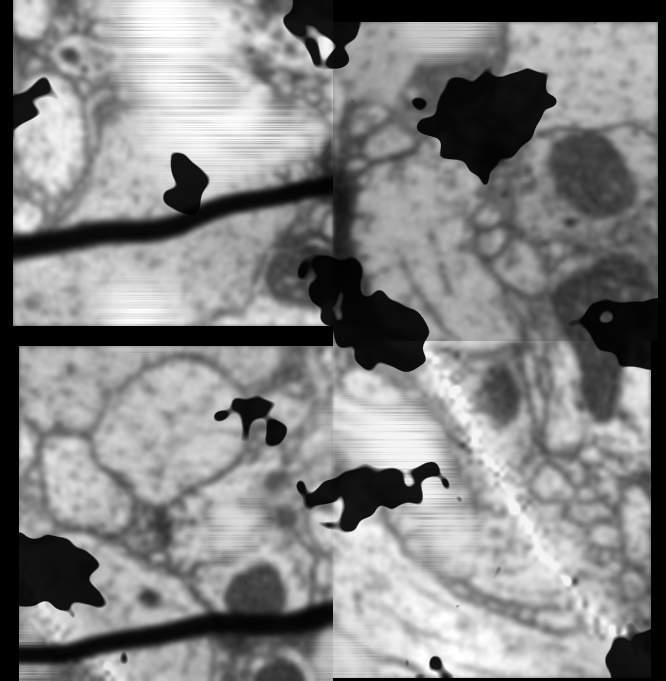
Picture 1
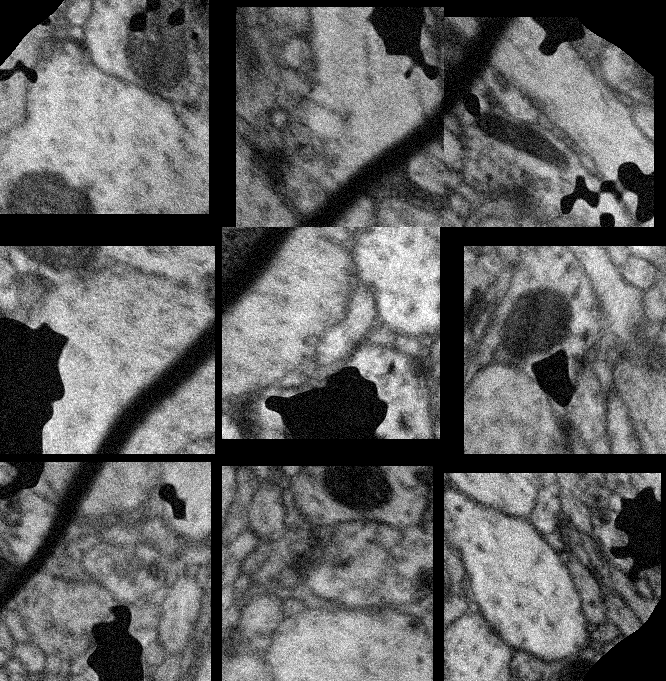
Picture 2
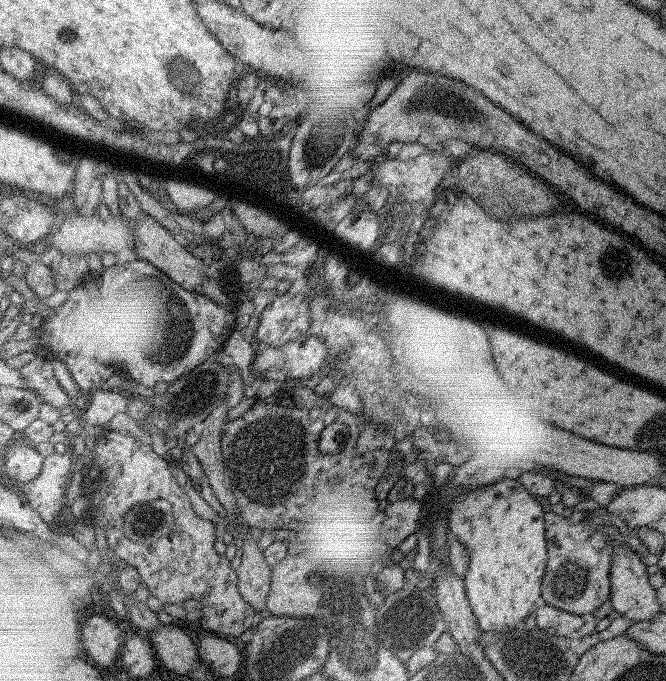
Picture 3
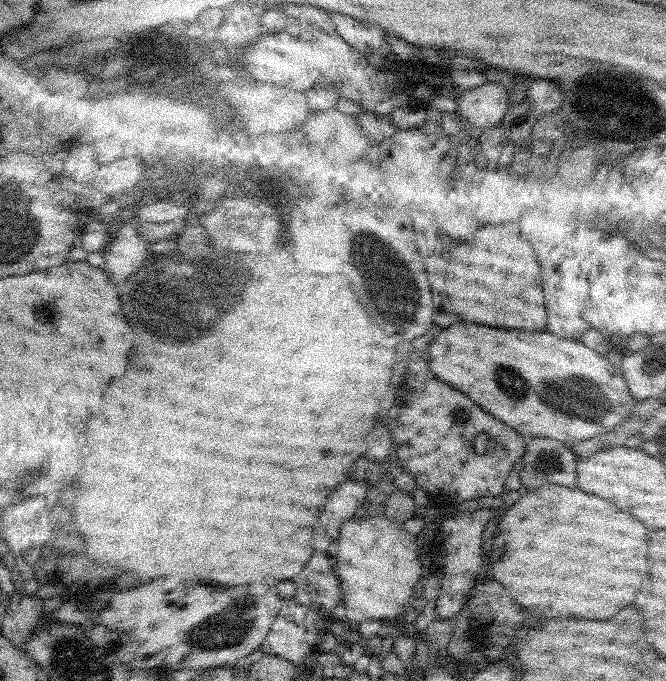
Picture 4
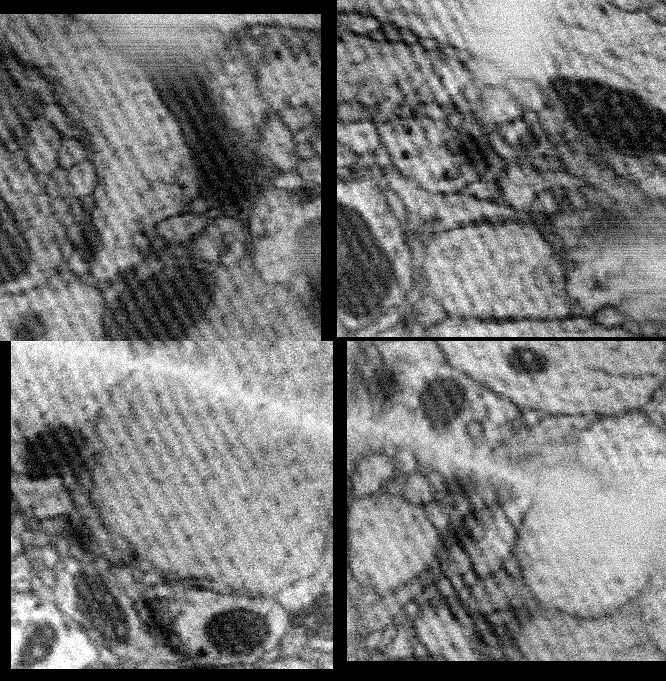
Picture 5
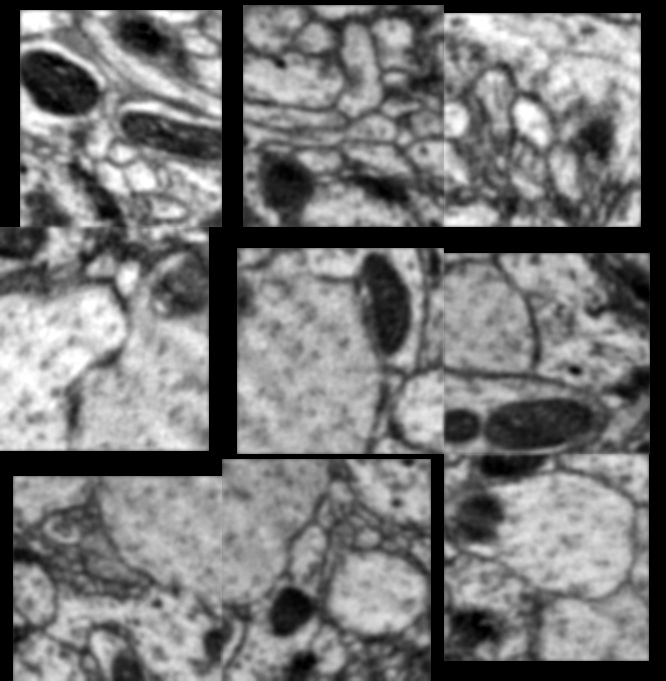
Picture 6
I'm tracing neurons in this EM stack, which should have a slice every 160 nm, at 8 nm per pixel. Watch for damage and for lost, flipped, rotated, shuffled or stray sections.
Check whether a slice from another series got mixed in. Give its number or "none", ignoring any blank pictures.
3

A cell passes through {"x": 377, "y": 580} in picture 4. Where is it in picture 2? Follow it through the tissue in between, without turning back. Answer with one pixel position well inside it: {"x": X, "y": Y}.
{"x": 200, "y": 480}

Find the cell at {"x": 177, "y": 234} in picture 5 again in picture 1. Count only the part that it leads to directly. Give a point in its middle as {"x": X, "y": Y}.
{"x": 384, "y": 141}

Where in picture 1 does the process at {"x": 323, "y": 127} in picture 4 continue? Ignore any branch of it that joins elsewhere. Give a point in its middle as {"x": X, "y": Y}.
{"x": 549, "y": 482}

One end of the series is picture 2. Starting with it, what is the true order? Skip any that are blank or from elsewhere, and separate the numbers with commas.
2, 1, 5, 4, 6

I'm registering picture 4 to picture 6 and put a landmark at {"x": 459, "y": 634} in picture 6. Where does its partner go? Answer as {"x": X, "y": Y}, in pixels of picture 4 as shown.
{"x": 449, "y": 667}

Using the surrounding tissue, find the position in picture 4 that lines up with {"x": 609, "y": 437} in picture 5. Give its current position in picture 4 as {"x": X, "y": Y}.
{"x": 613, "y": 468}

